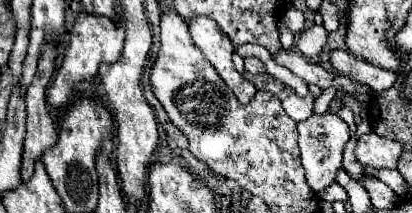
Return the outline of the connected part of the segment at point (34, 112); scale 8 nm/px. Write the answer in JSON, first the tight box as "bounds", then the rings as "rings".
{"bounds":[21,44,57,182],"rings":[[[49,44],[49,48],[45,48],[45,52],[41,52],[41,64],[37,66],[37,74],[33,76],[33,82],[25,92],[25,98],[27,98],[27,134],[25,134],[25,142],[23,142],[23,162],[21,162],[21,180],[23,182],[27,182],[33,176],[35,160],[43,156],[45,148],[51,148],[57,142],[55,124],[53,124],[53,118],[47,110],[47,100],[45,100],[45,90],[47,90],[47,84],[53,76],[53,70],[55,70],[55,58],[57,58],[57,46]]]}

